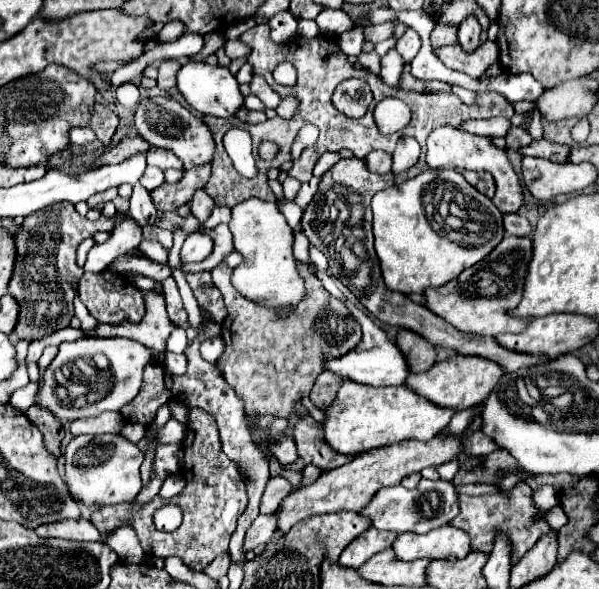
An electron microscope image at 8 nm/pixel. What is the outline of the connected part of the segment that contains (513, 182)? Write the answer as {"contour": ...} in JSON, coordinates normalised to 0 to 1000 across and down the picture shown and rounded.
{"contour":[[[731,216],[715,233],[711,246],[715,246],[711,273],[721,287],[731,287],[731,284],[761,287],[761,280],[765,280],[768,287],[815,290],[828,307],[828,331],[825,331],[821,341],[831,348],[831,355],[838,362],[865,362],[865,355],[875,348],[875,328],[871,328],[871,314],[868,314],[868,304],[865,304],[861,290],[855,287],[845,260],[838,253],[825,250],[815,233],[798,233],[798,229],[778,226],[778,222],[761,219],[761,216]]]}

